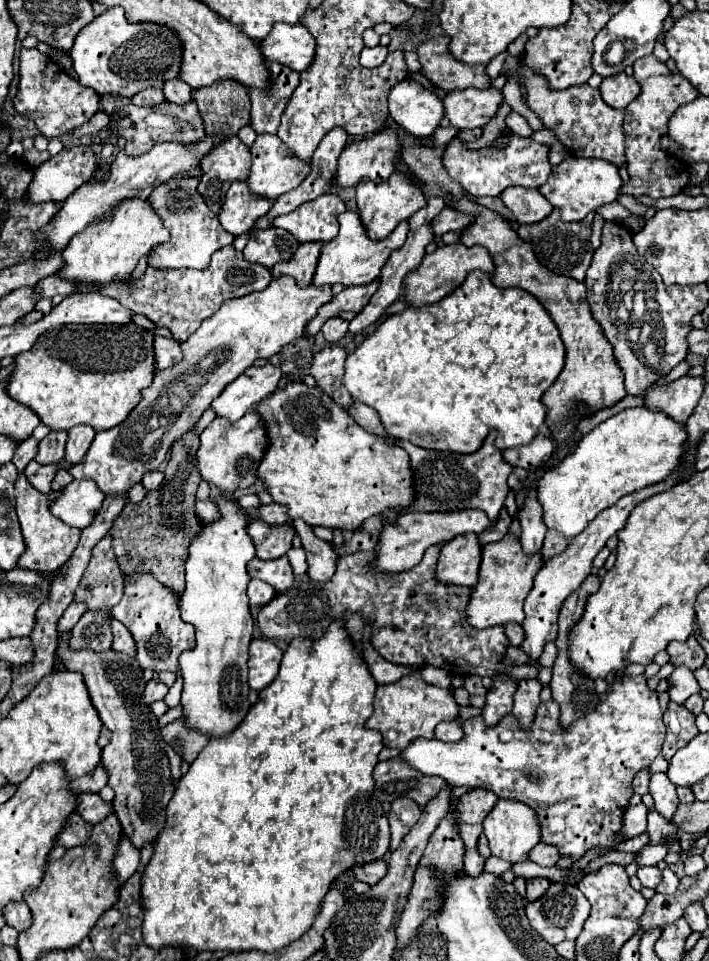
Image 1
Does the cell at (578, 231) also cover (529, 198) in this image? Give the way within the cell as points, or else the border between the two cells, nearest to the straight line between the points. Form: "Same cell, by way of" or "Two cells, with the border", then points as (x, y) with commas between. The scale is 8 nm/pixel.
Two cells, with the border (521, 225), (535, 224), (536, 222), (540, 222), (540, 220), (544, 220), (546, 216), (549, 216), (552, 213), (552, 210), (555, 207)

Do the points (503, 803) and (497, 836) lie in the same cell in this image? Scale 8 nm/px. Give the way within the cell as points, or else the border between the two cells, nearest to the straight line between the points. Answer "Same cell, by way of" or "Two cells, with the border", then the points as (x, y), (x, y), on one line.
Same cell, by way of (511, 812)

